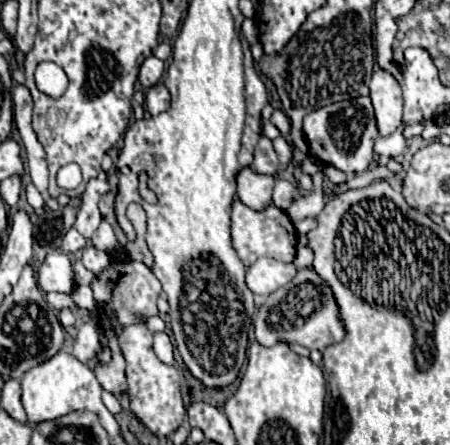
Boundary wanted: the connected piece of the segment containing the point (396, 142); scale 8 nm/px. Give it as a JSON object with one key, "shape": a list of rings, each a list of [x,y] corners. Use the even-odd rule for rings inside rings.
{"shape":[[[401,125],[401,127],[399,127],[393,135],[389,135],[389,137],[379,137],[379,139],[375,141],[375,153],[377,153],[377,155],[383,155],[383,157],[397,157],[397,155],[401,155],[403,147],[407,145],[407,141],[405,141],[403,135],[401,135],[403,127],[405,127],[405,125]]]}

